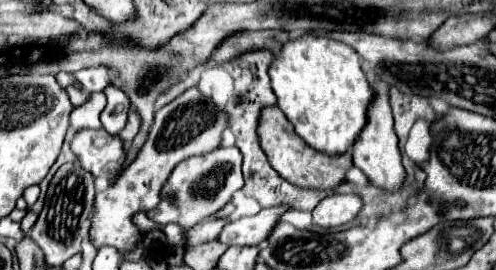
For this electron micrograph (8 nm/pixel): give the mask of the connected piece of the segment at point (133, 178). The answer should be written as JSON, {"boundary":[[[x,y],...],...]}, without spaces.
{"boundary":[[[189,88],[171,104],[161,108],[155,114],[147,142],[141,148],[137,160],[123,172],[123,176],[113,186],[97,194],[95,210],[91,218],[91,232],[89,232],[91,242],[97,248],[109,244],[119,248],[121,252],[133,250],[141,236],[139,228],[131,222],[133,214],[137,210],[147,212],[155,208],[159,202],[157,194],[161,192],[161,186],[167,182],[173,166],[195,154],[207,154],[219,148],[221,134],[227,128],[229,128],[227,114],[223,110],[217,110],[217,106],[209,98],[205,98],[197,88]]]}

